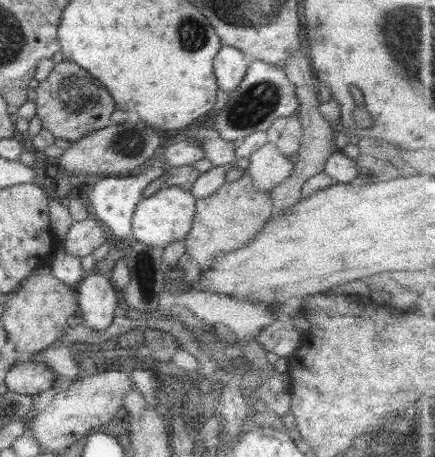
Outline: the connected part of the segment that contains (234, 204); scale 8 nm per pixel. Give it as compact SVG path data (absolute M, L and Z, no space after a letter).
M245 173L236 181L225 181L209 198L196 200L195 219L183 244L185 253L197 264L201 273L212 268L217 256L247 246L272 217L270 192L257 191L254 186L249 174Z

